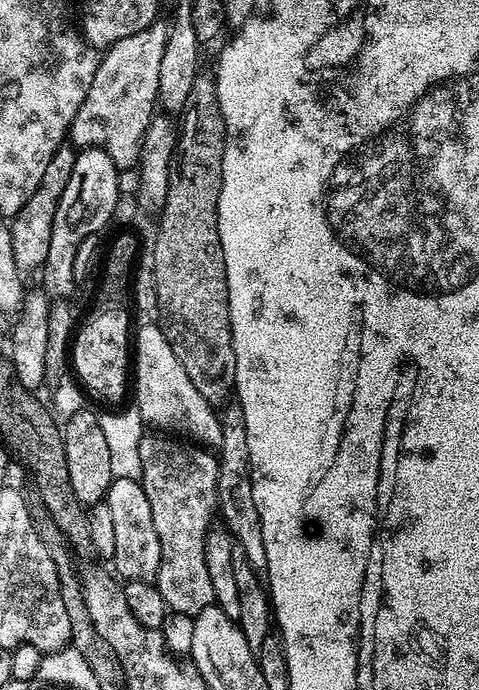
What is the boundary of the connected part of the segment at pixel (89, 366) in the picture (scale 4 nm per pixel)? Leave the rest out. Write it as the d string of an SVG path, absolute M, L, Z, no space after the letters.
M104 308L84 325L79 325L70 344L71 366L79 383L100 400L109 400L116 406L130 388L130 328L124 308Z

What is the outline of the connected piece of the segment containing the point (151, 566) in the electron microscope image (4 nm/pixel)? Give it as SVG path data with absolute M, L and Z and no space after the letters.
M115 478L108 488L106 502L114 521L114 554L110 560L116 563L115 575L124 582L137 580L153 583L162 558L162 546L158 546L158 534L154 530L154 518L150 515L146 490L134 478Z

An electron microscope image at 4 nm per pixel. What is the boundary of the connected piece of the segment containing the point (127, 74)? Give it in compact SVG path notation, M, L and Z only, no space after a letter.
M157 22L146 30L138 30L138 34L130 34L118 42L114 42L101 55L100 65L94 74L94 82L90 82L90 94L86 94L86 102L74 114L74 122L68 128L68 140L71 147L77 150L97 148L110 154L117 169L136 168L140 162L140 151L148 123L158 108L158 70L162 63L162 50L168 37L168 24Z

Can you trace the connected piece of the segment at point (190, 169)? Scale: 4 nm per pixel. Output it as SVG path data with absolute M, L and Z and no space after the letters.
M197 75L194 86L190 86L190 94L182 113L184 125L178 128L166 202L158 213L160 225L156 228L156 241L152 244L152 276L156 279L156 304L160 307L158 323L173 347L174 354L206 402L213 406L224 406L229 403L236 387L236 359L228 313L226 266L216 225L218 198L222 190L224 119L220 113L215 79L211 75L204 75Z

